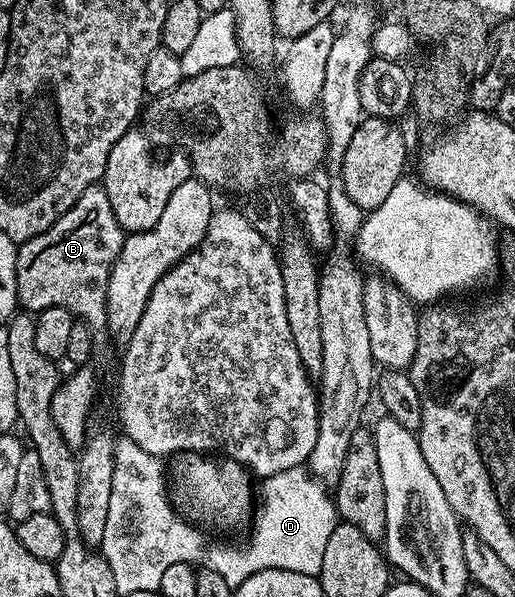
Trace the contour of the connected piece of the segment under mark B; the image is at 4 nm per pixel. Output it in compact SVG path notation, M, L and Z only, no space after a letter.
M102 186L89 187L76 201L68 213L61 215L44 233L24 241L18 247L16 257L16 293L18 307L26 309L31 303L34 309L59 307L68 309L75 320L85 321L91 331L106 331L106 306L108 305L108 277L112 277L112 265L122 248L124 232L112 213L112 204L108 202L108 193Z

